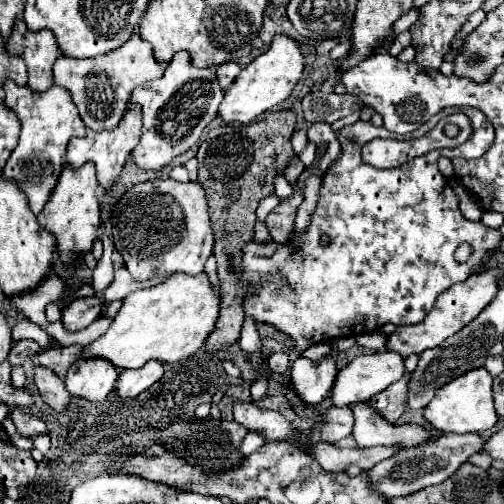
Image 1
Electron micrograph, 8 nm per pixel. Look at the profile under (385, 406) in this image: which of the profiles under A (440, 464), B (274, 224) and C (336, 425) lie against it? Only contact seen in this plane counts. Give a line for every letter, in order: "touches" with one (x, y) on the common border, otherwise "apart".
A: apart
B: apart
C: apart

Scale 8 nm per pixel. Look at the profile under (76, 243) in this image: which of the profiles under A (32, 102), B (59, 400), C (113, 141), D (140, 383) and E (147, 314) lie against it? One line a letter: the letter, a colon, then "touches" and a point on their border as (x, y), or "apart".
A: touches (52, 190)
B: apart
C: touches (83, 165)
D: apart
E: apart

